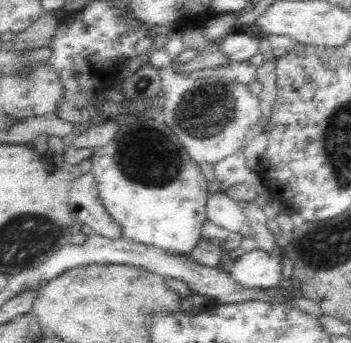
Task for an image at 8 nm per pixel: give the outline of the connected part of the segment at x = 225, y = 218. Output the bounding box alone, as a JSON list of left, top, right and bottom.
[206,191,253,237]

